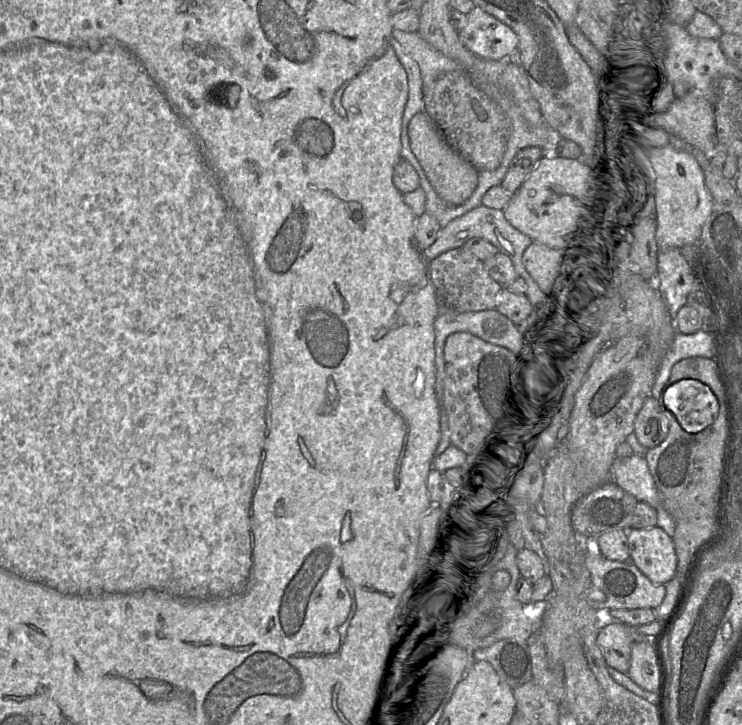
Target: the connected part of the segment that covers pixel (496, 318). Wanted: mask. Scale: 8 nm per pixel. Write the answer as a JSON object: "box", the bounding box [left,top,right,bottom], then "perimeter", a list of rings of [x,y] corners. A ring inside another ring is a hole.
{"box":[434,306,540,456],"perimeter":[[[440,306],[440,313],[437,316],[435,322],[434,322],[434,331],[435,331],[435,367],[436,367],[436,380],[435,380],[435,393],[436,398],[438,402],[438,413],[439,413],[439,425],[440,425],[440,438],[439,442],[437,444],[437,447],[435,449],[435,456],[441,454],[451,443],[450,441],[450,431],[449,431],[449,422],[448,417],[443,405],[443,395],[444,395],[444,388],[443,388],[443,382],[445,378],[445,359],[444,359],[444,347],[447,337],[450,334],[456,333],[456,332],[469,332],[473,334],[476,337],[481,338],[482,340],[496,344],[496,345],[502,345],[507,346],[513,351],[515,351],[519,357],[522,359],[522,361],[525,363],[531,378],[533,378],[533,381],[536,383],[536,380],[540,377],[540,356],[537,354],[535,349],[533,348],[531,342],[530,342],[530,335],[527,331],[520,330],[518,325],[510,321],[507,317],[502,315],[497,309],[489,309],[489,310],[483,310],[483,311],[475,311],[475,312],[465,312],[465,313],[458,313],[455,311],[441,311]]]}

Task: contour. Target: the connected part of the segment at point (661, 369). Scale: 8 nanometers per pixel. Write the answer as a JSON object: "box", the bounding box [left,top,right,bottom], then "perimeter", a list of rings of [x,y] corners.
{"box":[650,328,713,400],"perimeter":[[[706,328],[692,334],[677,332],[669,351],[658,367],[650,396],[657,400],[660,399],[675,363],[690,357],[712,358],[713,354],[712,336],[706,331]]]}

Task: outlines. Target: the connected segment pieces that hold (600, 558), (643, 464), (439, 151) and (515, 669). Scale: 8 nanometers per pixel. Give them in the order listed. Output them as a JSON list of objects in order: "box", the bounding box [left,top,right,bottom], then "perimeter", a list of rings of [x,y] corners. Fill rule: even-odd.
[{"box":[583,539,666,610],"perimeter":[[[596,539],[589,543],[586,566],[591,576],[591,587],[584,592],[583,598],[596,610],[655,609],[666,596],[666,585],[650,580],[631,561],[620,562],[604,557],[598,550]]]},{"box":[611,453,675,538],"perimeter":[[[634,453],[625,458],[616,456],[611,468],[611,480],[638,501],[654,507],[657,511],[657,526],[673,538],[675,521],[664,505],[644,456]]]},{"box":[408,110,478,206],"perimeter":[[[424,110],[411,118],[408,136],[412,152],[438,197],[449,206],[463,204],[476,189],[478,170],[446,142]]]},{"box":[470,640,532,689],"perimeter":[[[499,640],[489,647],[470,652],[470,659],[488,662],[512,689],[532,680],[531,660],[525,642]]]}]

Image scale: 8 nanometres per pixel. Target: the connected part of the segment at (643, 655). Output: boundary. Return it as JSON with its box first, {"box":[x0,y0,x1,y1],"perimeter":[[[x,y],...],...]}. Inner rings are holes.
{"box":[627,639,660,694],"perimeter":[[[645,639],[633,643],[627,674],[642,689],[657,694],[660,674],[650,640]]]}

